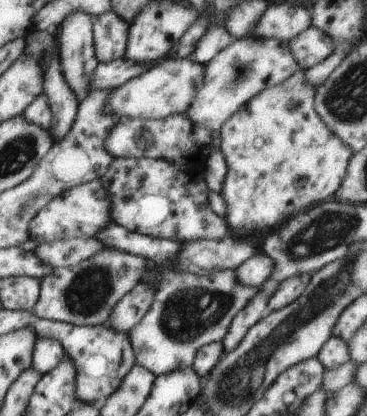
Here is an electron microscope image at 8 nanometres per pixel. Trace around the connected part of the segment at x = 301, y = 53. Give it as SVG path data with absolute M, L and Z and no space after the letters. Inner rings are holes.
M310 26L289 40L288 47L299 69L307 70L330 57L336 51L336 42L327 33Z

